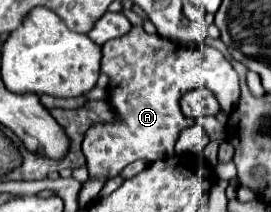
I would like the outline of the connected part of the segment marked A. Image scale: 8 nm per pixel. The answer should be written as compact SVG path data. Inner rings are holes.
M132 27L124 39L112 39L102 47L102 71L110 77L110 105L118 113L116 123L88 129L82 151L92 177L116 177L128 163L146 159L166 159L174 155L174 143L182 129L194 125L180 113L178 99L190 89L210 89L222 111L232 111L240 99L238 73L218 49L178 47L160 35L148 35L142 27Z

